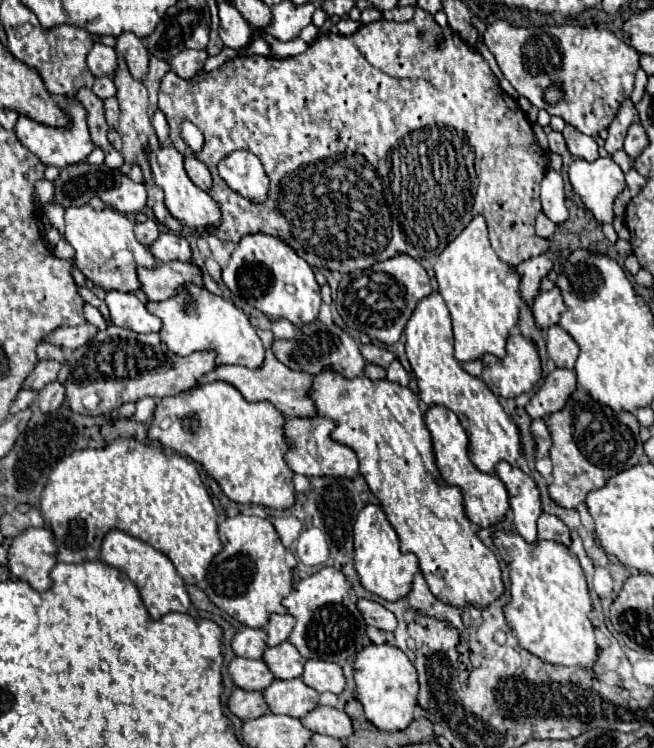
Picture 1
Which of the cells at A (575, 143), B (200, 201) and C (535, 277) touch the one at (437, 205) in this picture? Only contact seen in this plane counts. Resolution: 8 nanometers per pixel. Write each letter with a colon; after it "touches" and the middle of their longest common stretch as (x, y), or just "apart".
A: apart
B: touches (218, 209)
C: touches (532, 257)

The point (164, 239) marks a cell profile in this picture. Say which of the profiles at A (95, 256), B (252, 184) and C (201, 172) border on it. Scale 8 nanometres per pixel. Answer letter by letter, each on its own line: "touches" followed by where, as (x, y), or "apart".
A: touches (152, 254)
B: apart
C: apart

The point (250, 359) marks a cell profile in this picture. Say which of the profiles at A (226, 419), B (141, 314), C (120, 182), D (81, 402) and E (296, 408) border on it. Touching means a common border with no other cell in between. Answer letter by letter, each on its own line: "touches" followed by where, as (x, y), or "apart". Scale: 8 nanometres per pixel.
A: apart
B: touches (155, 315)
C: apart
D: touches (185, 355)
E: touches (242, 365)

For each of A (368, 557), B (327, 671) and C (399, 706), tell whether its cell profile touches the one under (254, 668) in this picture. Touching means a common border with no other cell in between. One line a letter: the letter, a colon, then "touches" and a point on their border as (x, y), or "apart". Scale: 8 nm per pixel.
A: apart
B: apart
C: apart

